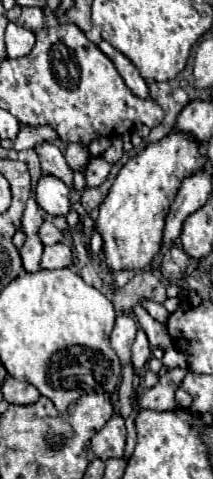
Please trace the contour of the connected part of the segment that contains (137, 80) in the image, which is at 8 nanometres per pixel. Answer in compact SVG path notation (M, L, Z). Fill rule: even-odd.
M101 42L99 44L99 48L113 60L113 64L115 64L115 68L119 70L119 74L121 74L121 78L125 80L125 84L127 84L127 88L135 94L135 96L139 96L139 98L149 98L149 88L147 88L147 82L141 78L141 74L139 74L139 70L133 66L133 62L129 60L129 58L125 58L121 52L117 52L109 42Z

